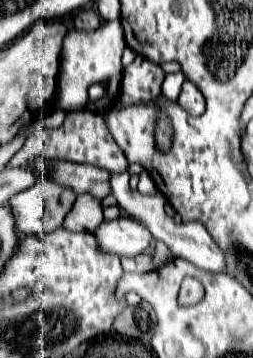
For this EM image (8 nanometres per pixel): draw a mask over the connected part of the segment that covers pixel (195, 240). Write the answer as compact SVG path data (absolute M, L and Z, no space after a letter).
M128 171L114 173L110 177L112 195L118 199L118 205L124 209L124 213L128 213L130 217L136 217L138 221L142 221L148 227L148 231L154 235L154 239L160 239L160 241L164 241L170 247L170 251L174 253L174 257L186 259L186 261L194 263L196 267L200 267L204 271L210 271L210 273L224 271L224 255L218 249L218 245L212 241L212 237L208 235L208 231L202 227L202 223L174 223L174 219L168 217L166 211L164 211L166 199L164 199L162 193L142 195L138 191L132 191L130 185L128 185L128 179L130 179Z

